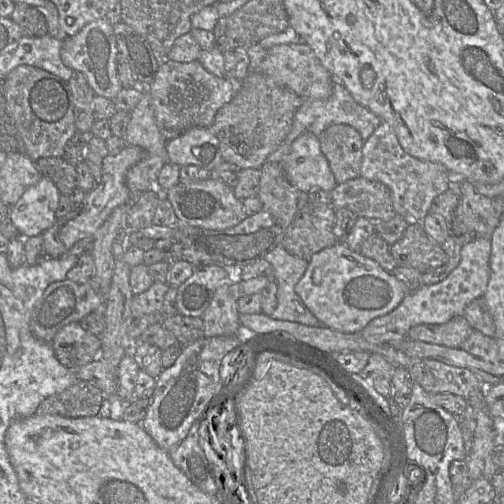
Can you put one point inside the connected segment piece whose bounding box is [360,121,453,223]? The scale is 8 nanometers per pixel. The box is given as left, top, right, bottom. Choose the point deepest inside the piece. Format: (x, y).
(413, 183)

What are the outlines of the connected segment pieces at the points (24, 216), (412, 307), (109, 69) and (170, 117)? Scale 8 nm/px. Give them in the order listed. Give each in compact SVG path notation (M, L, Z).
M42 176L39 182L30 186L21 198L10 208L9 217L23 238L42 235L56 222L55 213L59 203L60 192L54 182Z
M476 237L461 247L458 266L441 282L422 285L406 294L402 302L386 315L374 318L360 332L373 344L386 344L406 338L408 331L419 324L443 324L457 316L463 316L466 306L483 297L490 278L491 241Z
M106 18L86 24L78 33L62 41L60 57L63 64L81 72L96 96L113 100L123 88L117 74L118 47L113 26Z
M168 60L158 67L147 90L142 91L149 94L156 126L169 141L193 127L210 128L219 109L231 101L236 90L237 85L231 80L215 76L199 61L182 63Z

